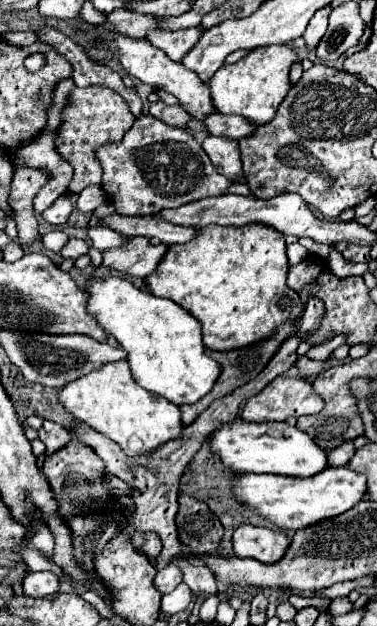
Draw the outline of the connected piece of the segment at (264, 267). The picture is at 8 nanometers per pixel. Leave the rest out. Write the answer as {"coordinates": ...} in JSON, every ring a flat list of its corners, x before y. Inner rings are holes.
{"coordinates":[[204,226,186,244,168,246,158,268,144,278,154,296,170,298,202,324,204,344,210,350,234,350,270,336,278,326,302,314,300,296,286,286,288,258,284,236,272,226]]}

